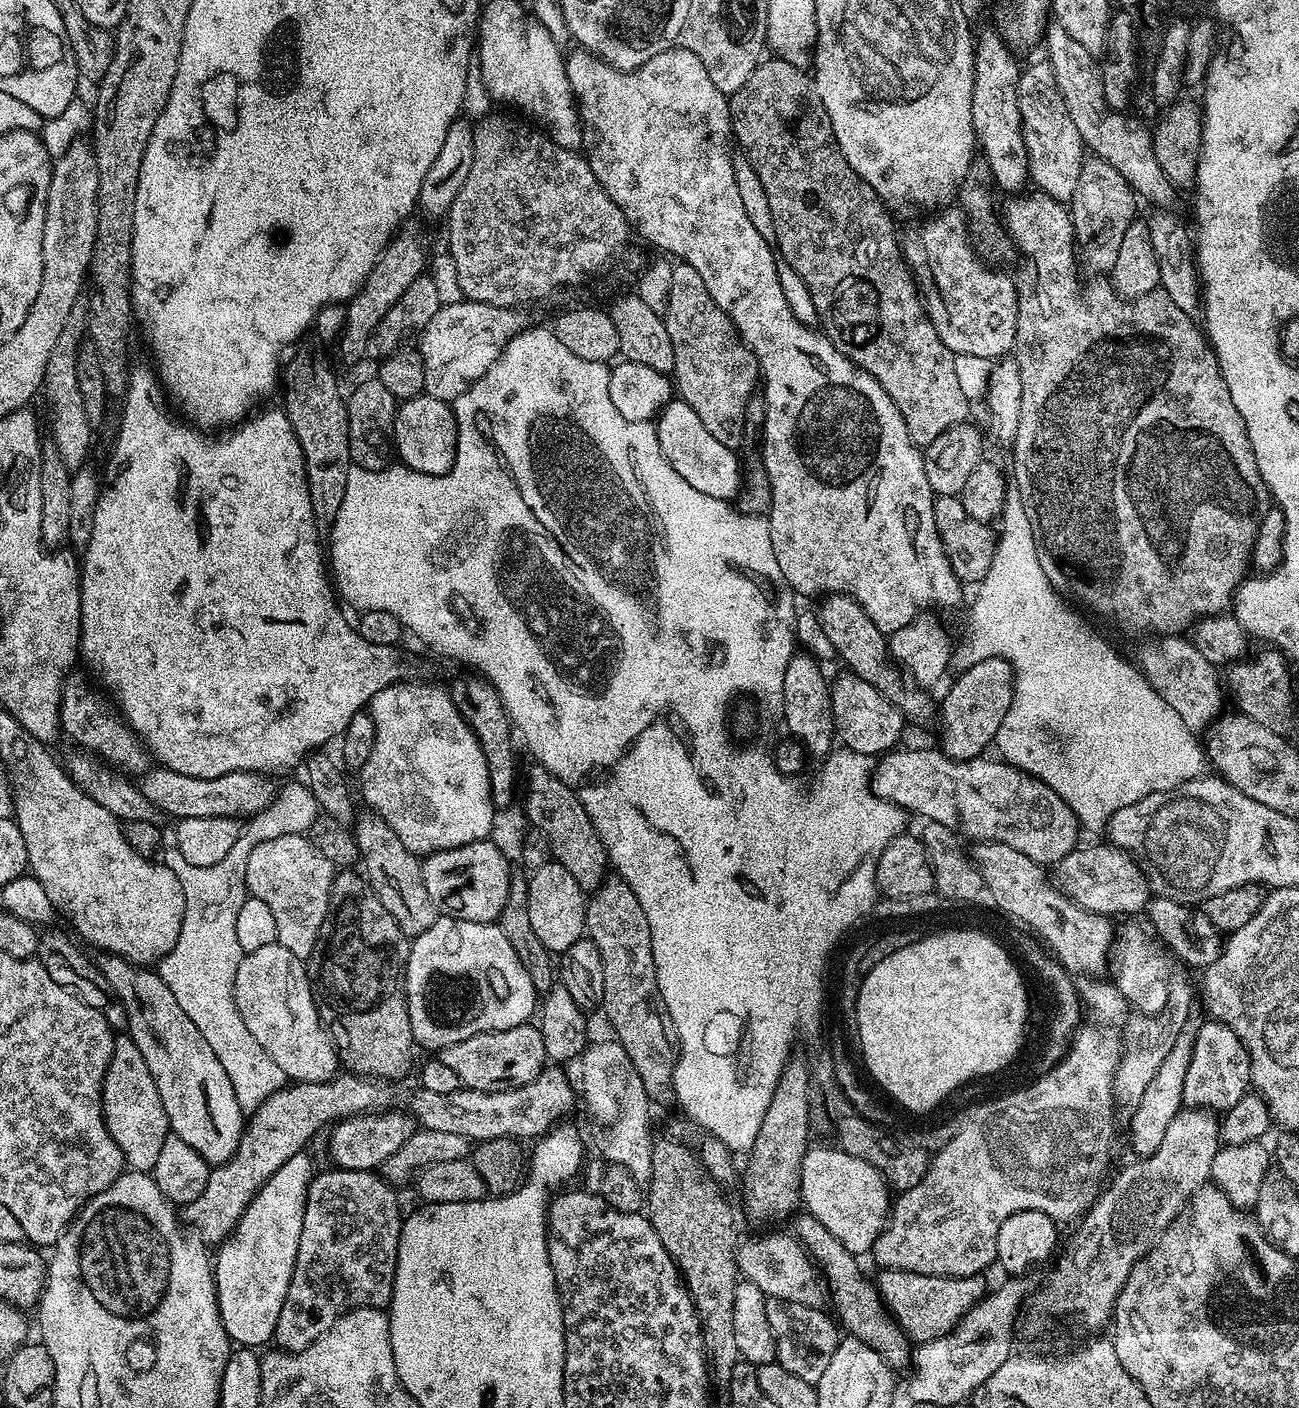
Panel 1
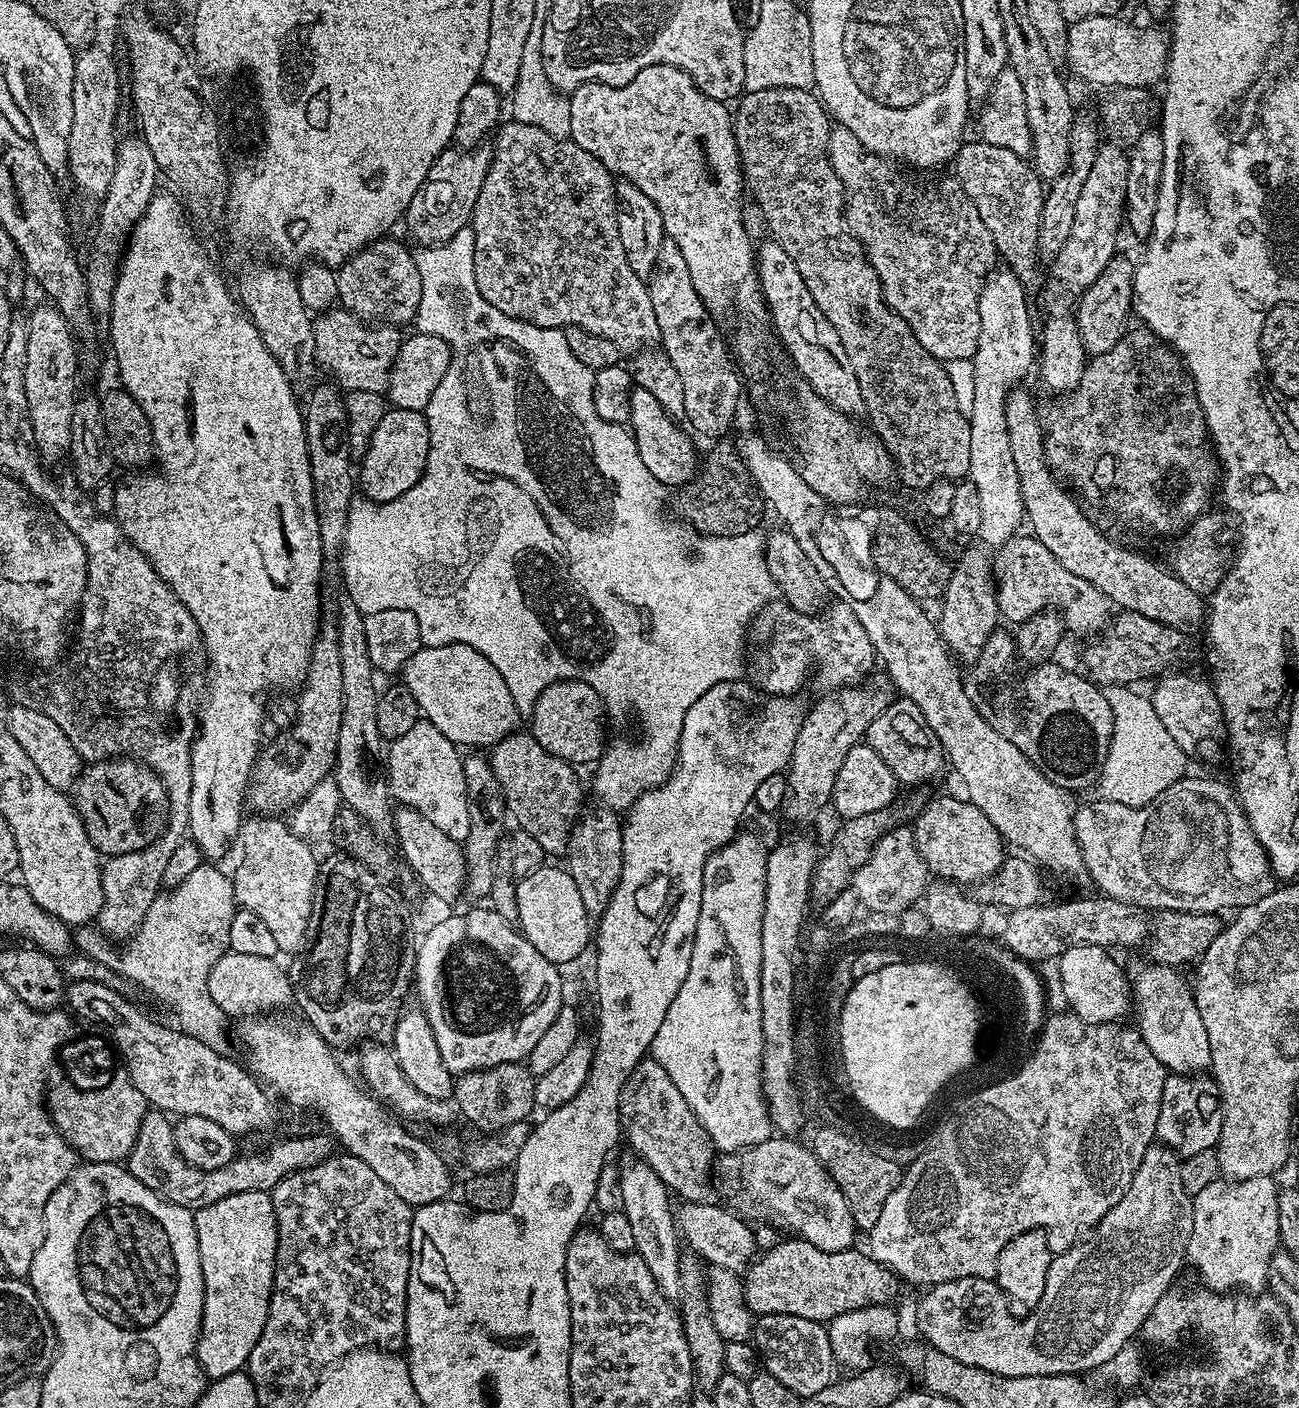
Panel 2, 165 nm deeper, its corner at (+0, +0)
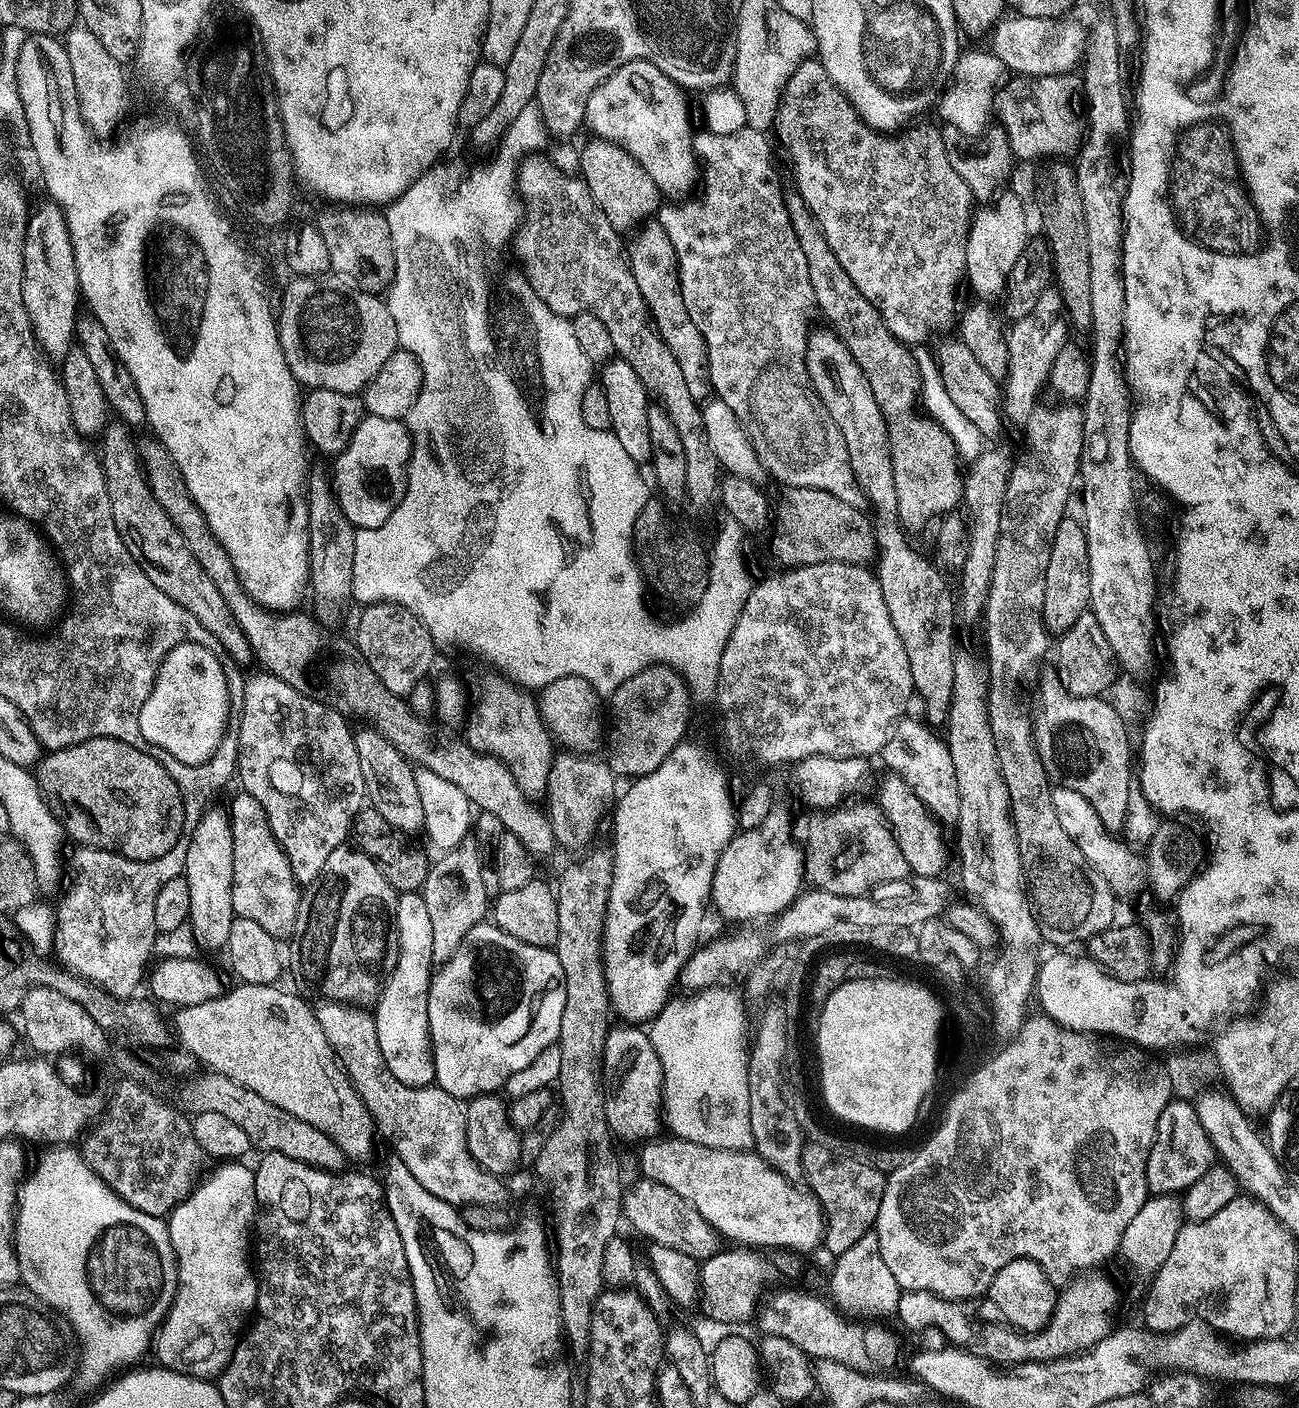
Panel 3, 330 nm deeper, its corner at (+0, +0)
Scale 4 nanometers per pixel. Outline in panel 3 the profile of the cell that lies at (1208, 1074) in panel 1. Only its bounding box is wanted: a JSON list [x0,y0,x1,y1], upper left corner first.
[1146,1098,1216,1196]

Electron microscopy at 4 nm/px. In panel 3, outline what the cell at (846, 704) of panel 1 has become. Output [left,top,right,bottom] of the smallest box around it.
[882,719,962,825]

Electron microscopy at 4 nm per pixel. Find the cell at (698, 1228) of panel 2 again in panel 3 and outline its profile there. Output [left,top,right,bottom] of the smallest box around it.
[623,1178,718,1262]

